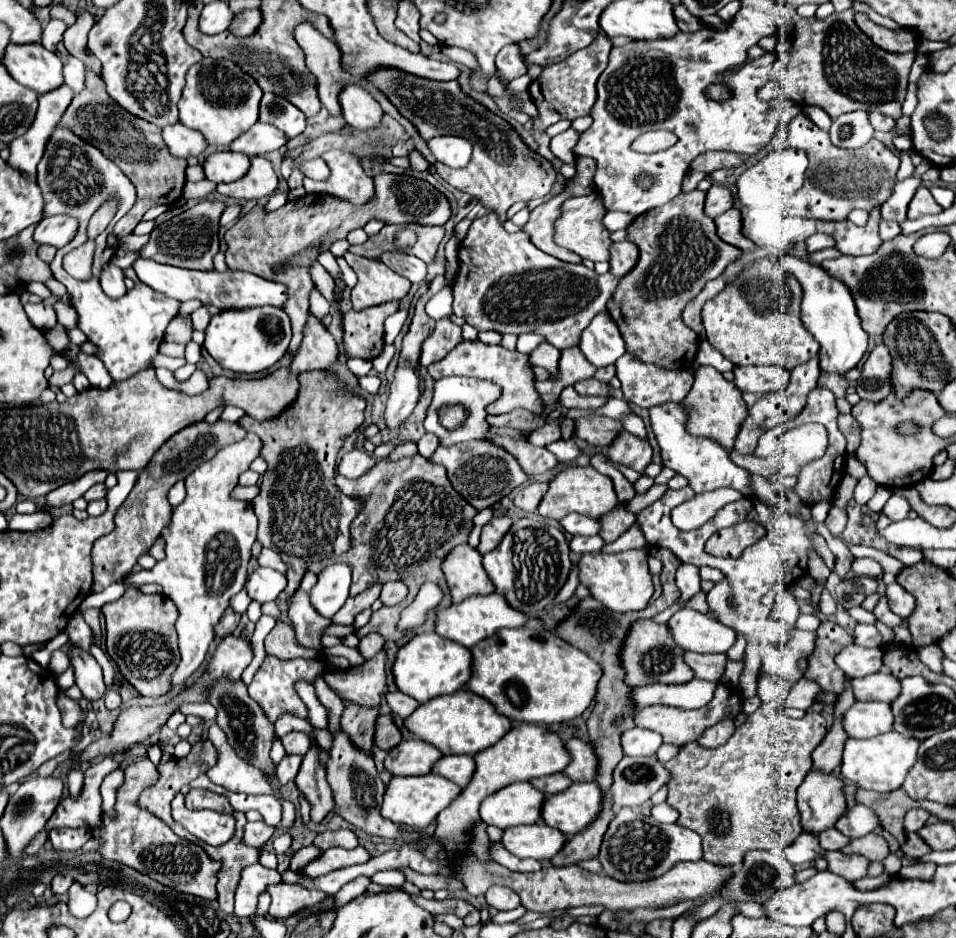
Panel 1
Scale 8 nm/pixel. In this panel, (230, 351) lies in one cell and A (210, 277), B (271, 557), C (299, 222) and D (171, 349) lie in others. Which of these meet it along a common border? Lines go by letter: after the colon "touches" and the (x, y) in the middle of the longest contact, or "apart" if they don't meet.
A: touches (251, 307)
B: apart
C: touches (291, 328)
D: apart

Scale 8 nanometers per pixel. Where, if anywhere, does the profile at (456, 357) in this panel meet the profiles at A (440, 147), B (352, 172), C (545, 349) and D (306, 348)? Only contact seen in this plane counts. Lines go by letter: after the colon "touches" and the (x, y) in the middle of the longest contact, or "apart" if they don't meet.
A: apart
B: apart
C: touches (529, 361)
D: apart

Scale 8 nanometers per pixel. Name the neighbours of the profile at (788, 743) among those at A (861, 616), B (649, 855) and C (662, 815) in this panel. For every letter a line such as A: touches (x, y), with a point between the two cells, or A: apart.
A: apart
B: touches (696, 833)
C: touches (674, 809)

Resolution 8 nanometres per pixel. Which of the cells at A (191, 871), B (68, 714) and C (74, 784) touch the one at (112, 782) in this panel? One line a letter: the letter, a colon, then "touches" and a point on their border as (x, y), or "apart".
A: touches (116, 797)
B: apart
C: apart

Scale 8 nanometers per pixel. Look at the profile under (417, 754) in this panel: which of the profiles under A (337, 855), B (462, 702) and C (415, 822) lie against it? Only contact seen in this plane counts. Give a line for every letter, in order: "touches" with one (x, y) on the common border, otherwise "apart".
A: apart
B: touches (430, 744)
C: touches (413, 775)

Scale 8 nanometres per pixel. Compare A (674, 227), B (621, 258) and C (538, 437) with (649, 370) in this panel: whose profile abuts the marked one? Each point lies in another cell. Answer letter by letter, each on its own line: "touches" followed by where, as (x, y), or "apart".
A: touches (653, 363)
B: apart
C: apart

